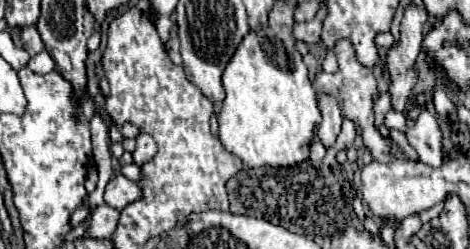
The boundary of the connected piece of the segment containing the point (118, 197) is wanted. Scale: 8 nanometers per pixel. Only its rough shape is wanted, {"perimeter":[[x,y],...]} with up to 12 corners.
{"perimeter":[[121,174],[105,186],[105,202],[117,210],[141,198],[141,188]]}

